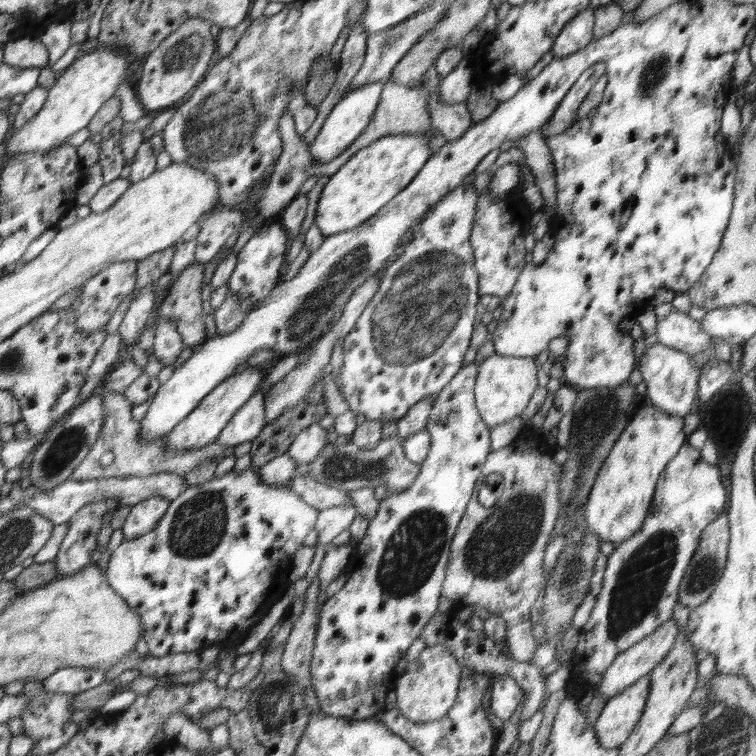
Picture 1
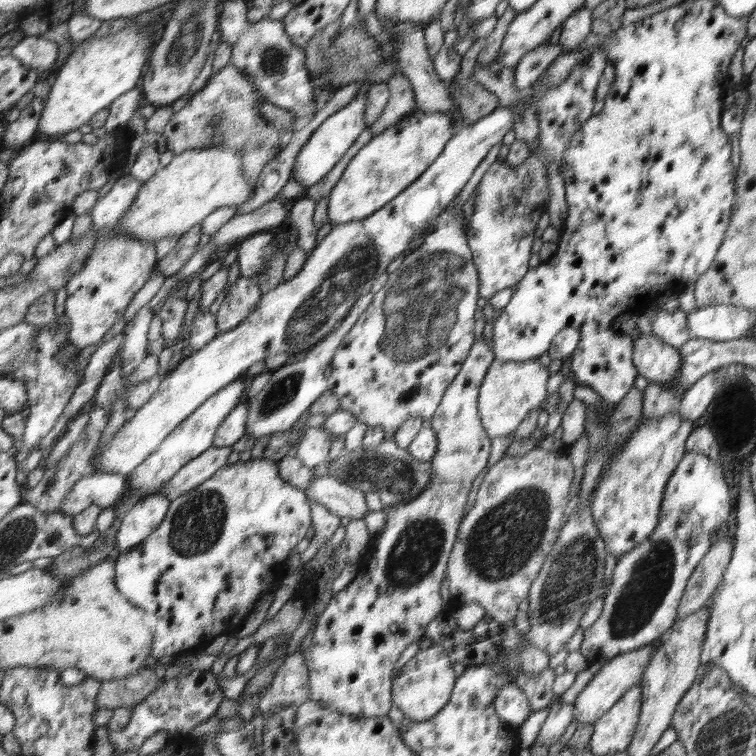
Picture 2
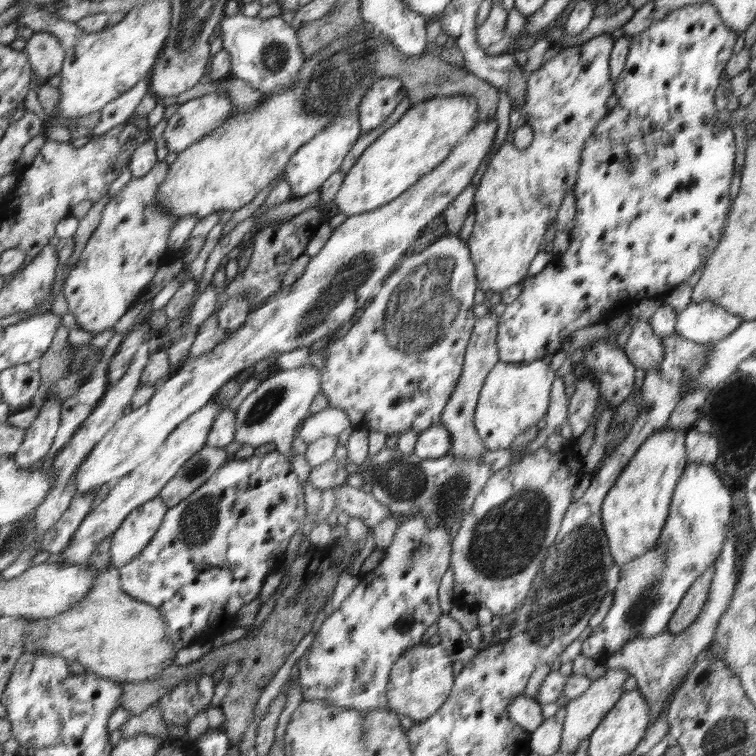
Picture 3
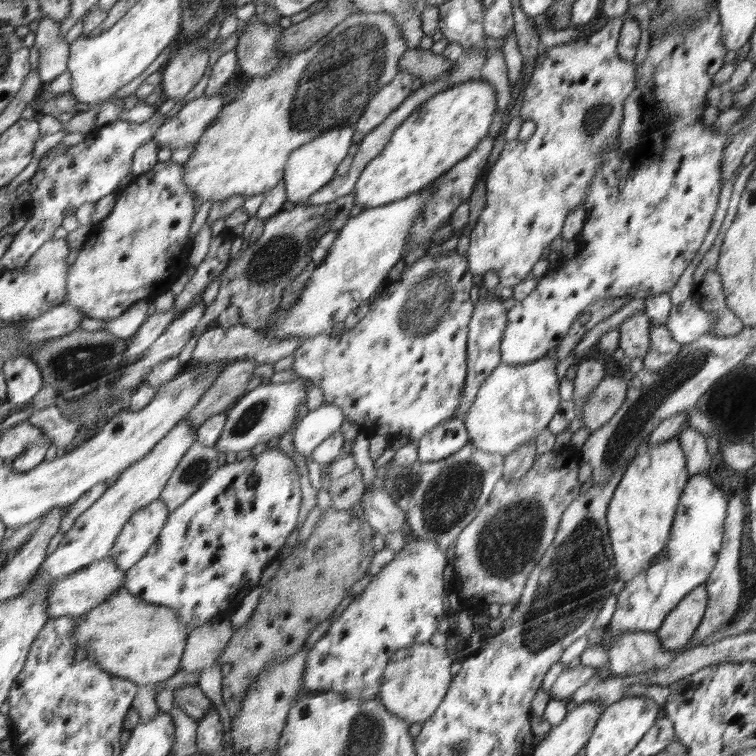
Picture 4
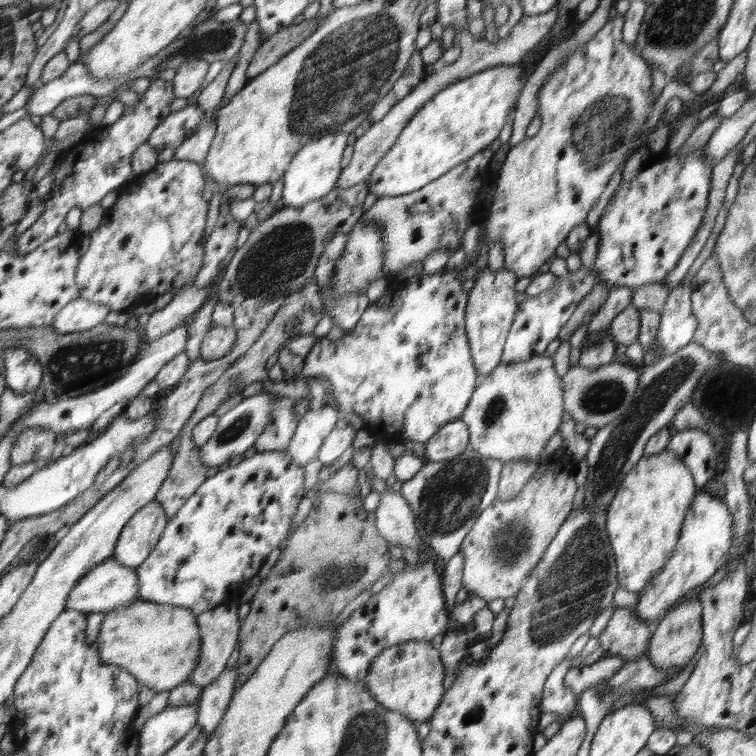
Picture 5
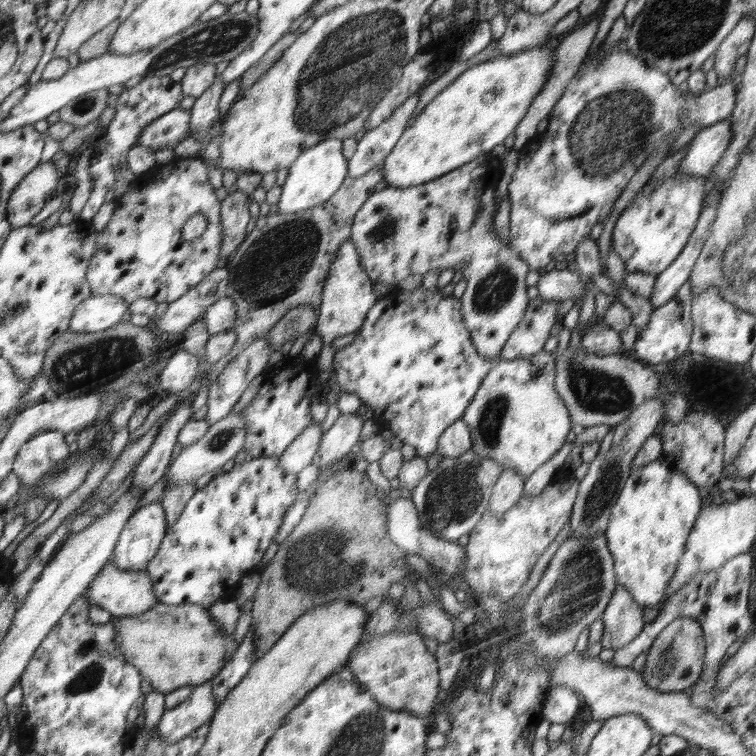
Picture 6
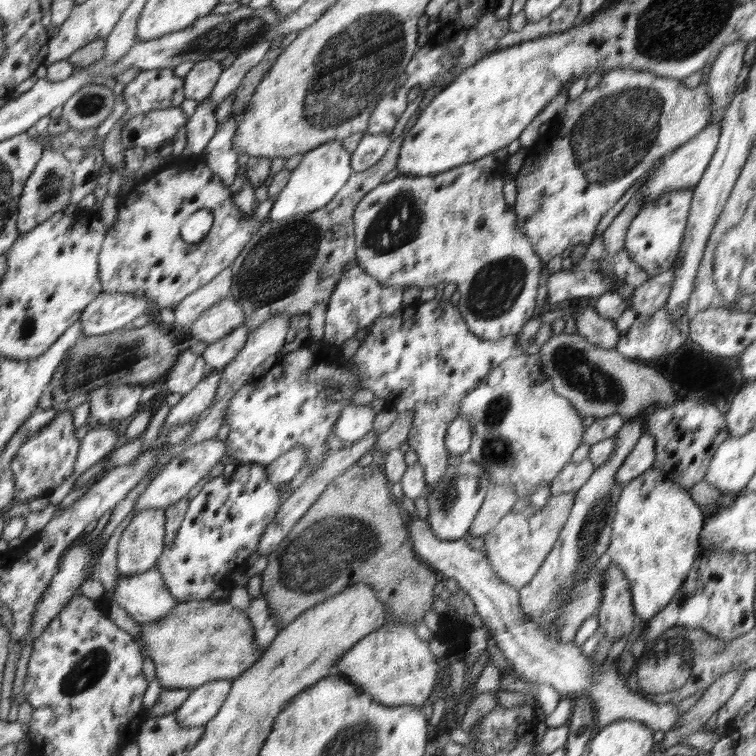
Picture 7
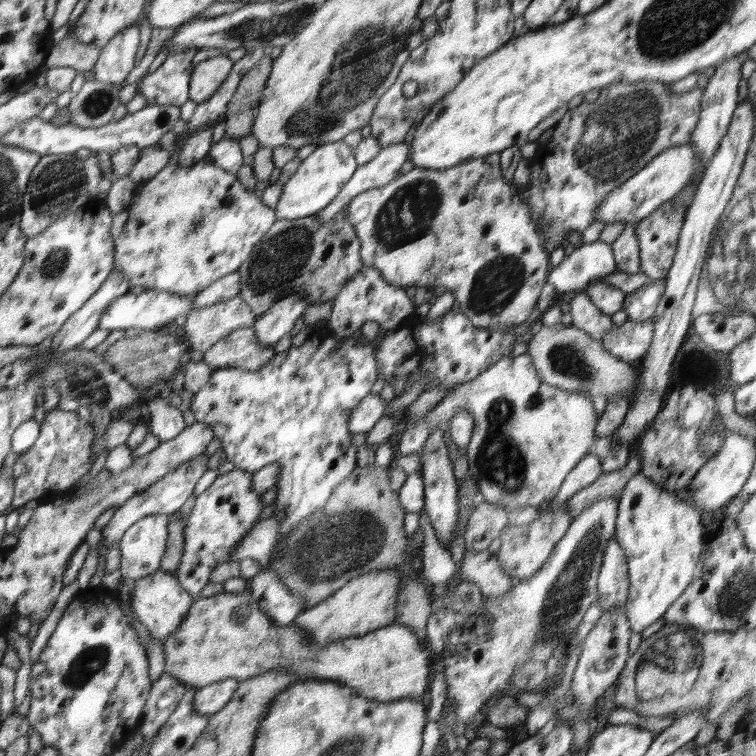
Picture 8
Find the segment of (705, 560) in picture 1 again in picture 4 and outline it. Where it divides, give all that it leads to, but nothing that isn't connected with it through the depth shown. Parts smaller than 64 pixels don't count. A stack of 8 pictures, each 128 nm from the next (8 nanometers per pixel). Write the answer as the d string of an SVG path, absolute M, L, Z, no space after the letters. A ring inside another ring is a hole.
M702 584L688 592L656 632L664 650L684 650L691 644L706 616L707 587Z

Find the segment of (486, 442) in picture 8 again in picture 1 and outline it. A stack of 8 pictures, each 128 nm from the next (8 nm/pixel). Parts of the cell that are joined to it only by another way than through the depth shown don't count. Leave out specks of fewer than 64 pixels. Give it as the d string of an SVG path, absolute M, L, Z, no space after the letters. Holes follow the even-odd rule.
M492 354L481 358L478 381L475 385L475 406L490 429L505 425L521 416L538 388L538 368L532 357L508 357Z

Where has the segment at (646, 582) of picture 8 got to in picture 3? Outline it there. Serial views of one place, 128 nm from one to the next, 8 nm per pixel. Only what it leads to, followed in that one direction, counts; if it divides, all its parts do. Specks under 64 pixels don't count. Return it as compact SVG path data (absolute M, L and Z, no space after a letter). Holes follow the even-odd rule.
M659 429L644 441L644 450L632 457L632 466L620 473L620 482L612 486L608 502L604 502L604 526L608 526L610 550L619 567L627 565L652 550L660 538L664 522L668 518L670 502L678 480L686 468L684 430Z

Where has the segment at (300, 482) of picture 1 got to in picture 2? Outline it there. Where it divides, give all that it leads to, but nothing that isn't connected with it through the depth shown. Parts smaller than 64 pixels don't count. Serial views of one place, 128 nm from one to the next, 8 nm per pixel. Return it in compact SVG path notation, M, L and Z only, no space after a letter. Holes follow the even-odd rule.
M332 475L317 478L305 490L308 498L322 503L336 516L364 519L369 510L364 493Z

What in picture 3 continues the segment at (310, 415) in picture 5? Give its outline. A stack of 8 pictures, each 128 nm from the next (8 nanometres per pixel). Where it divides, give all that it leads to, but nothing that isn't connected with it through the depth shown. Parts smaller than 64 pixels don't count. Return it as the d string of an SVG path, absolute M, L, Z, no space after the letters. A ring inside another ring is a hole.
M328 407L322 412L312 414L301 424L296 434L296 445L301 448L324 436L338 437L344 429L350 426L351 423L342 410Z

